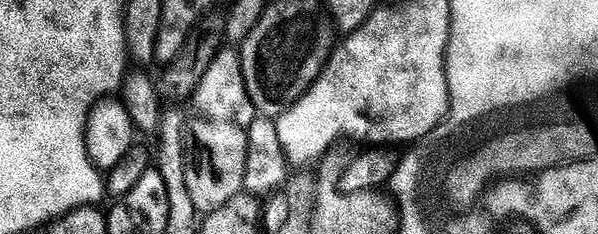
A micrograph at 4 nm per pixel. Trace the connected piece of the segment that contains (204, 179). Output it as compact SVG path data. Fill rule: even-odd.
M195 118L185 132L184 172L185 184L192 198L196 213L214 214L224 209L233 196L243 187L247 133L240 125L226 120Z

